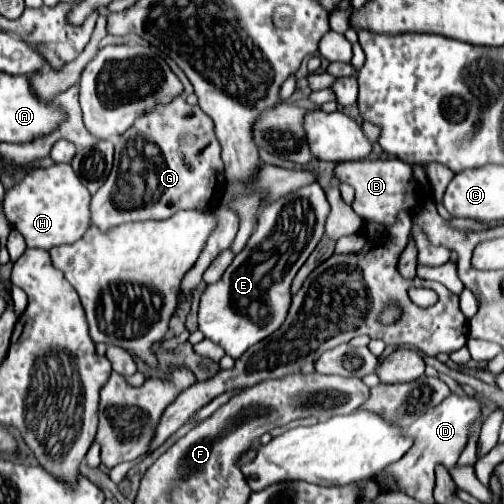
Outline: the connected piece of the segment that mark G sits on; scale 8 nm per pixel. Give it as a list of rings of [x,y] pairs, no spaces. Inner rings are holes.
[[[181,97],[161,109],[153,109],[139,117],[115,143],[113,169],[103,187],[91,197],[91,225],[107,233],[109,229],[133,221],[161,221],[169,219],[181,209],[217,209],[225,191],[221,145],[217,141],[213,121],[199,105],[187,105]]]

